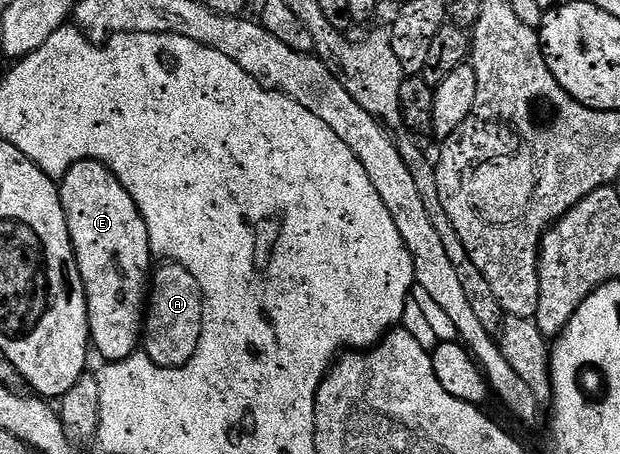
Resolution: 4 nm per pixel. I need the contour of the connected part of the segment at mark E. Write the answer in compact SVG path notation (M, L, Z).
M79 161L58 182L61 207L75 248L75 262L87 296L87 318L91 332L90 344L104 358L104 362L124 361L140 348L143 336L143 319L149 300L149 274L152 272L153 254L149 231L137 203L121 187L117 175L96 161Z

